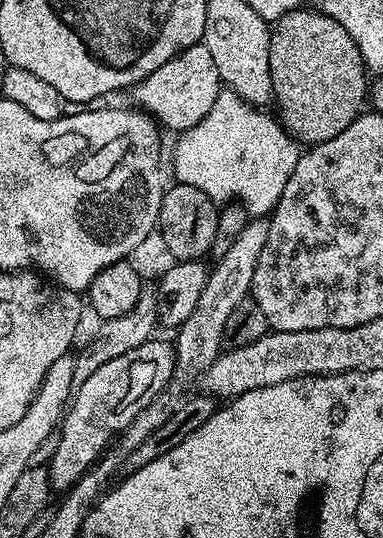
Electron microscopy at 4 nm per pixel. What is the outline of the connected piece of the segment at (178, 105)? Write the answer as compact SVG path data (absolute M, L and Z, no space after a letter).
M201 42L182 50L177 56L170 58L170 62L162 62L158 70L151 72L140 83L132 85L130 95L133 100L131 103L137 109L149 113L157 125L165 129L168 127L173 134L179 134L206 118L221 90L219 79L214 78L210 50L206 50Z

